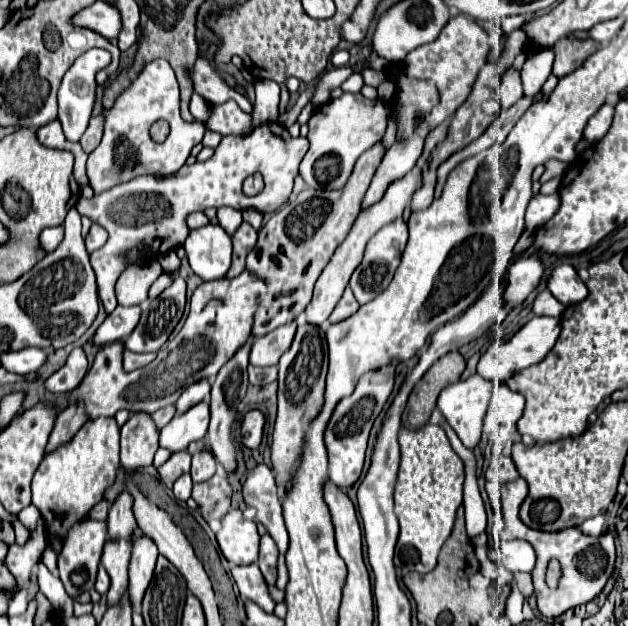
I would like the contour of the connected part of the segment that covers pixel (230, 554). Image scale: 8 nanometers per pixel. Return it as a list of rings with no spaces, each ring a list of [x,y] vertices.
[[[229,510],[217,532],[219,550],[231,564],[251,564],[257,560],[259,534],[253,520],[245,520],[241,510]]]

